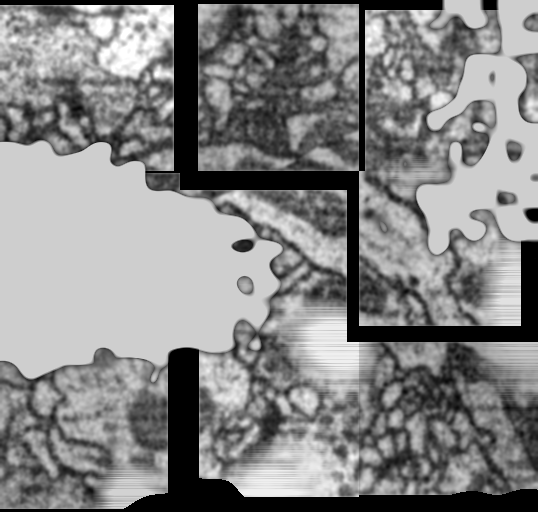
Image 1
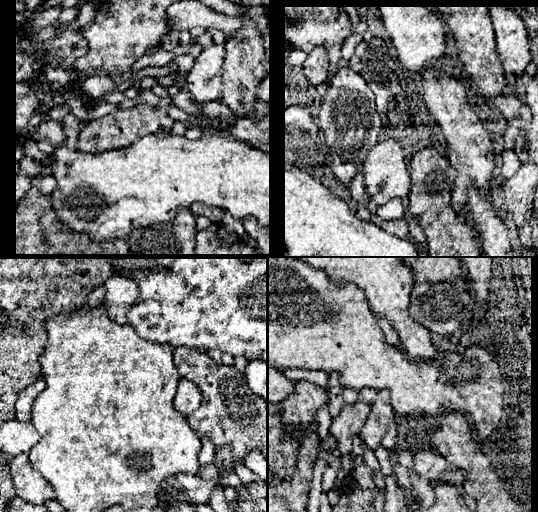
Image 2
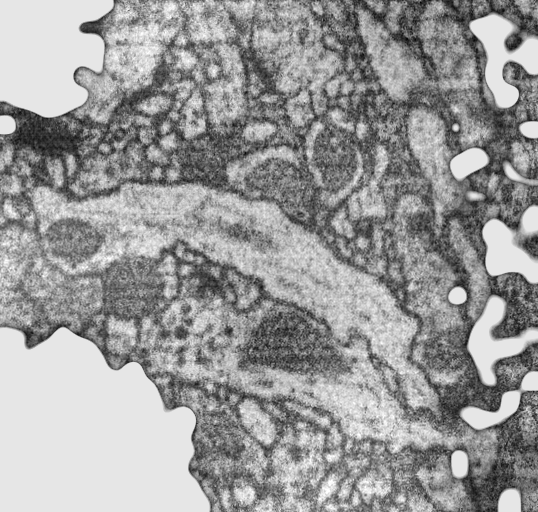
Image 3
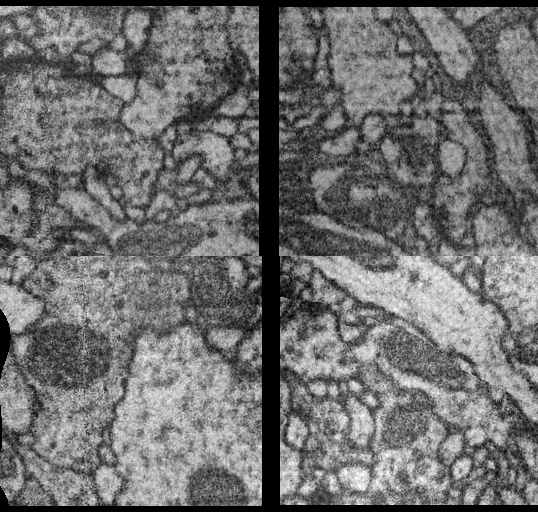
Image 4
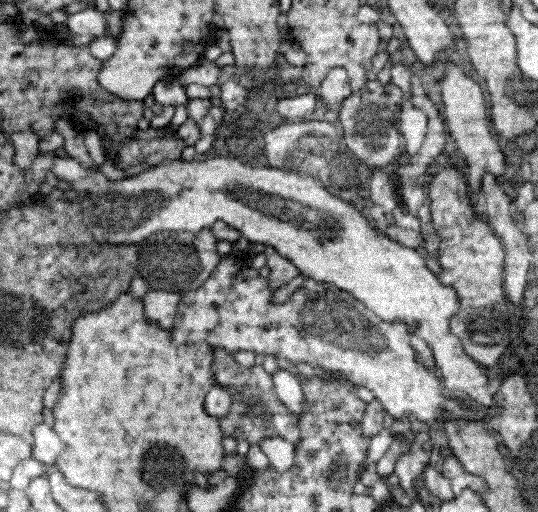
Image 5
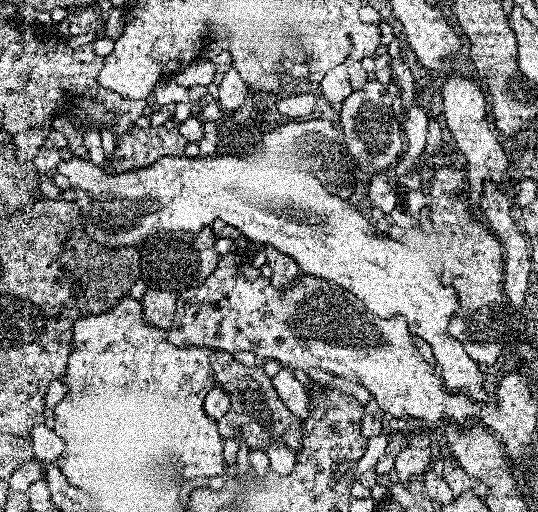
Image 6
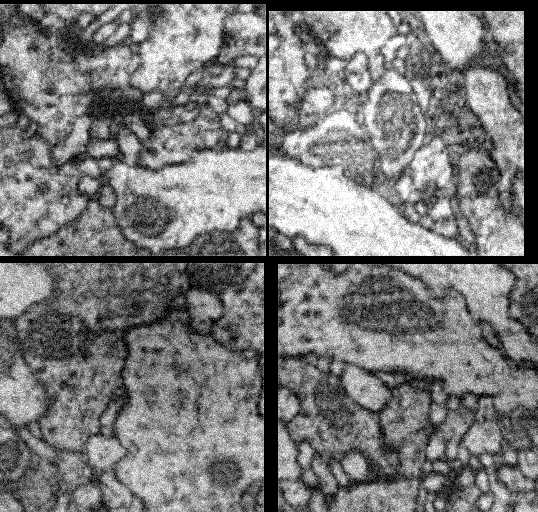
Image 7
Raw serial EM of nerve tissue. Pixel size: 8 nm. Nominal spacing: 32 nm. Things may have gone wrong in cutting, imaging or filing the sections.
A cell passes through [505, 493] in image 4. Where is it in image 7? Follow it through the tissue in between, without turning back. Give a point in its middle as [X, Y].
[511, 477]

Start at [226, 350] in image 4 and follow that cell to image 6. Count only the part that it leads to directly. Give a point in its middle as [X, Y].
[159, 306]

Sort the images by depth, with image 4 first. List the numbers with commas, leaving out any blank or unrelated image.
4, 1, 5, 6, 3, 7, 2

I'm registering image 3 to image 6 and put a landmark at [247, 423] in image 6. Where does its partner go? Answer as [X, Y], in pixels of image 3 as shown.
[210, 450]

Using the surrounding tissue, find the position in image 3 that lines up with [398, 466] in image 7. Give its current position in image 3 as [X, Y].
[288, 503]

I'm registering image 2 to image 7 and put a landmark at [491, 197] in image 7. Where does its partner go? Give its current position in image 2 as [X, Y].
[443, 198]

